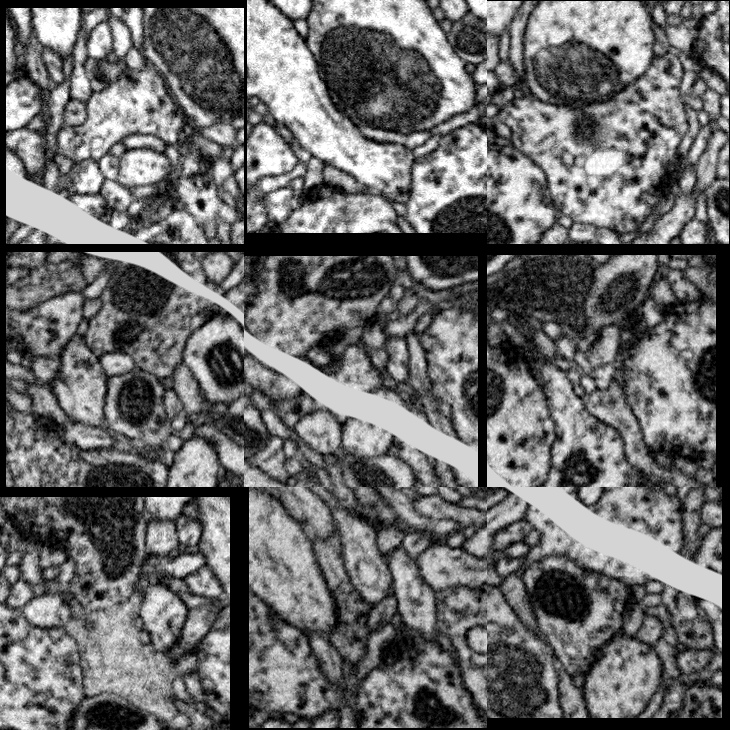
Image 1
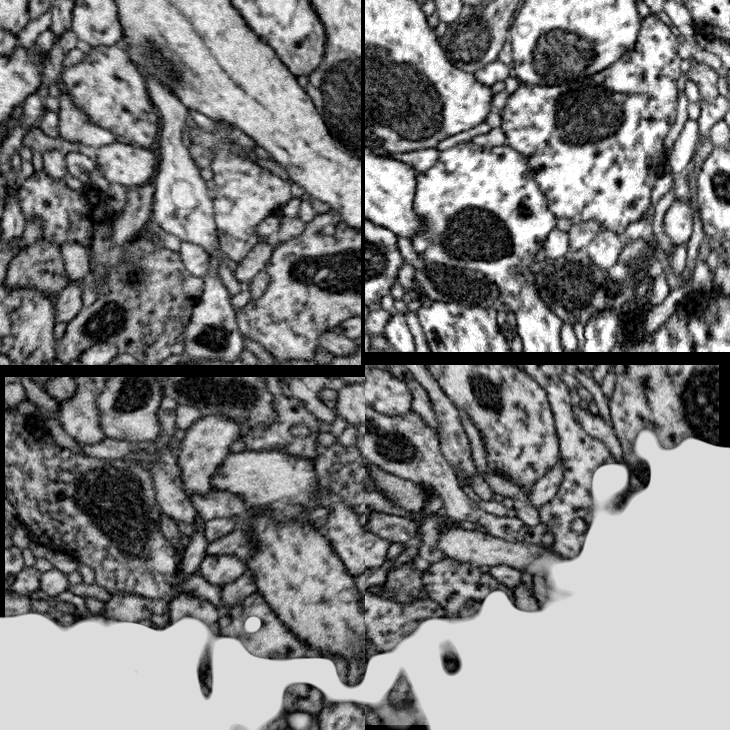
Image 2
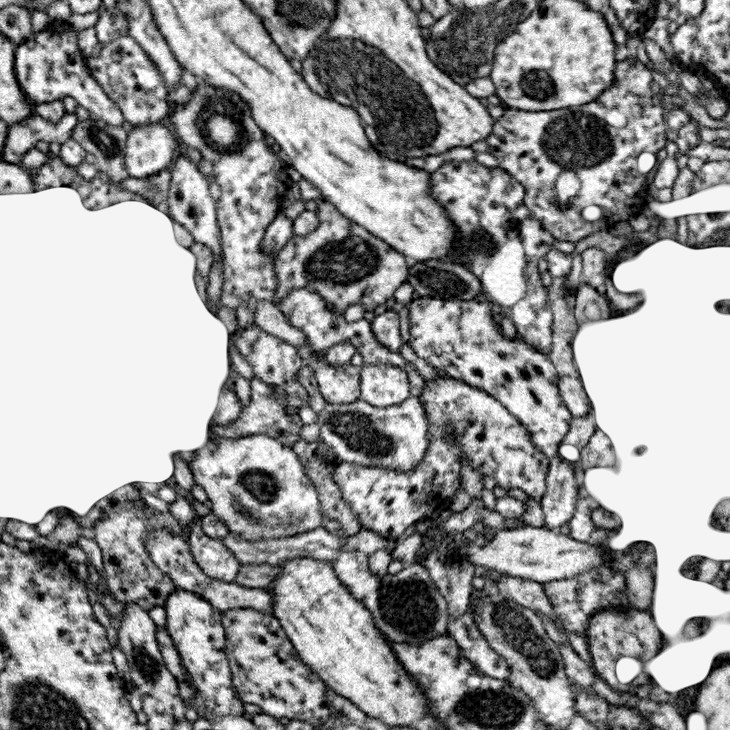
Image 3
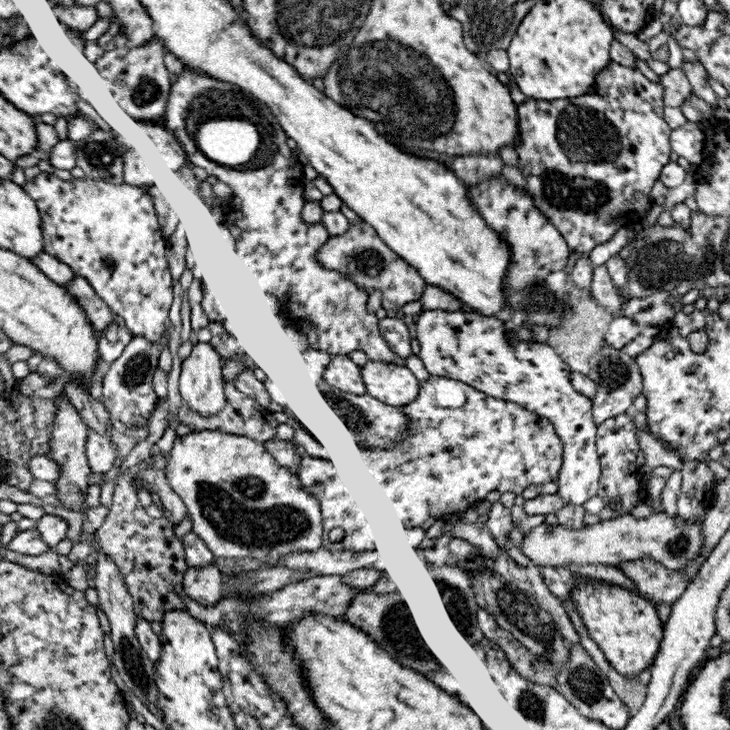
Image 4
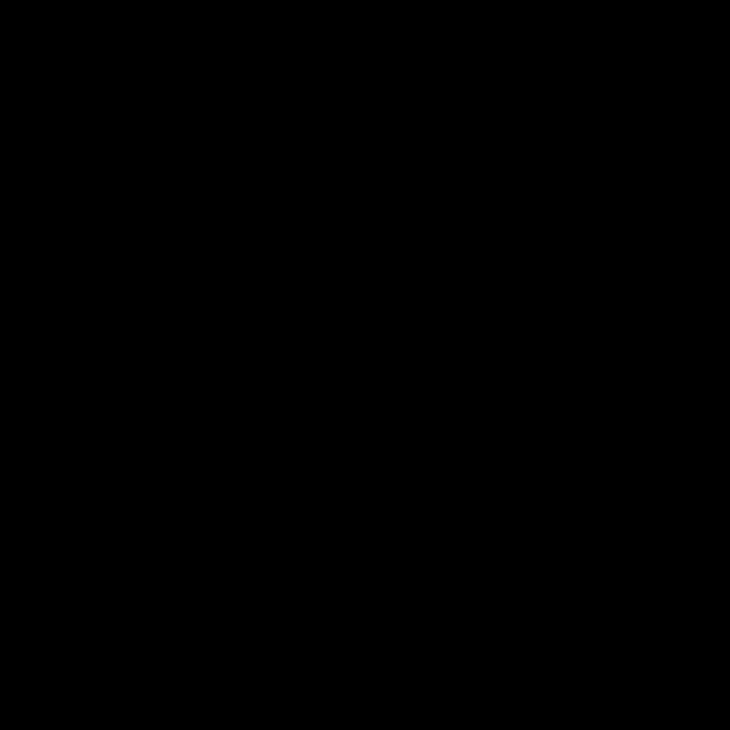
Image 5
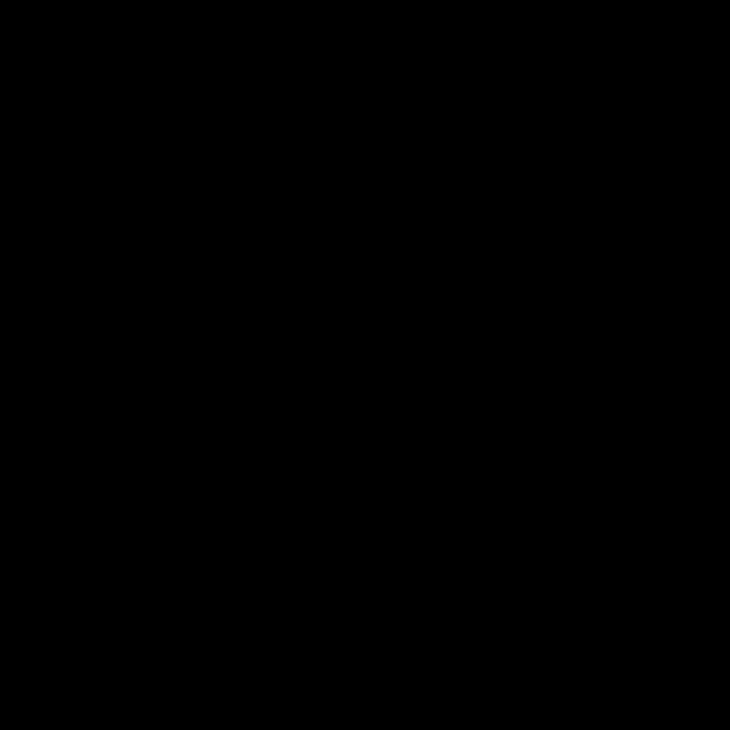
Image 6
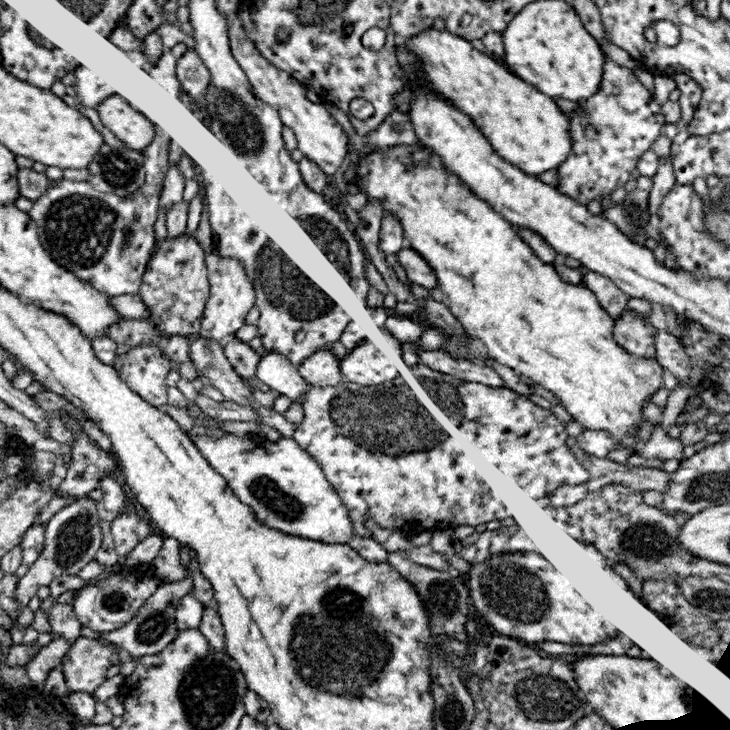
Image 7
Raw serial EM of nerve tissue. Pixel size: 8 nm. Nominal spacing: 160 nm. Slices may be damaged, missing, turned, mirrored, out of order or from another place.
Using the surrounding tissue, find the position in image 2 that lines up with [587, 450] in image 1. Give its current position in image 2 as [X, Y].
[581, 468]

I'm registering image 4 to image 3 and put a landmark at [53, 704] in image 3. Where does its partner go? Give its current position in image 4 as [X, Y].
[56, 714]

